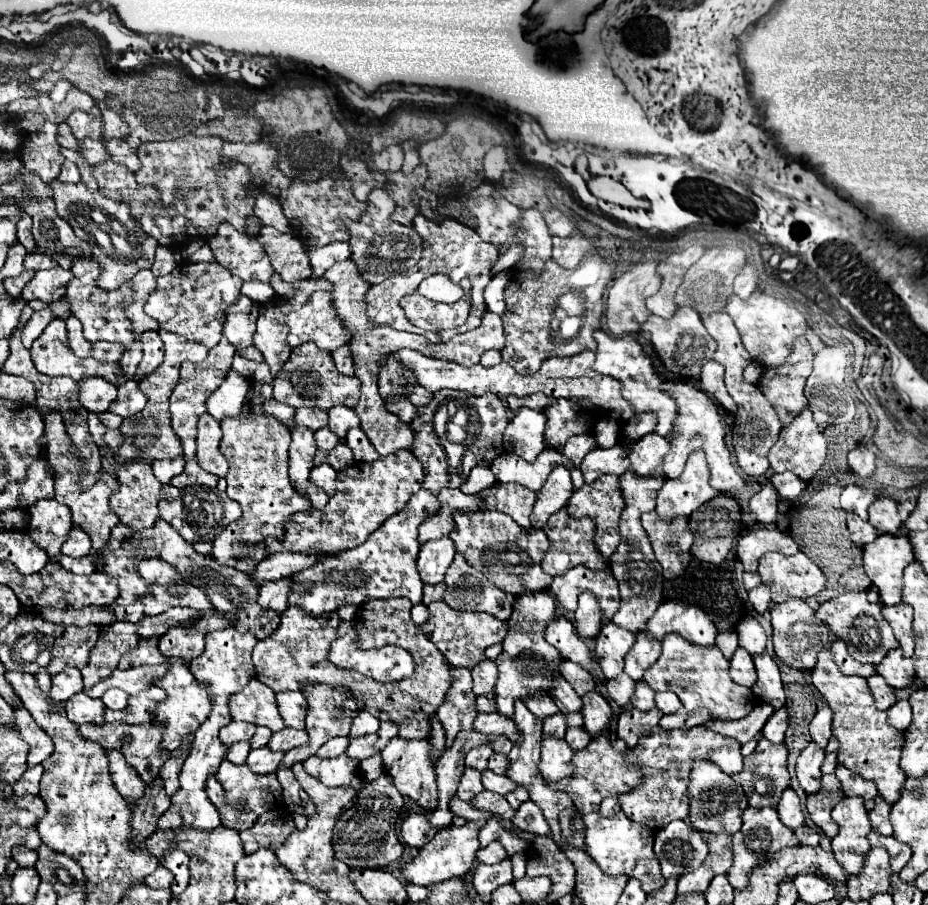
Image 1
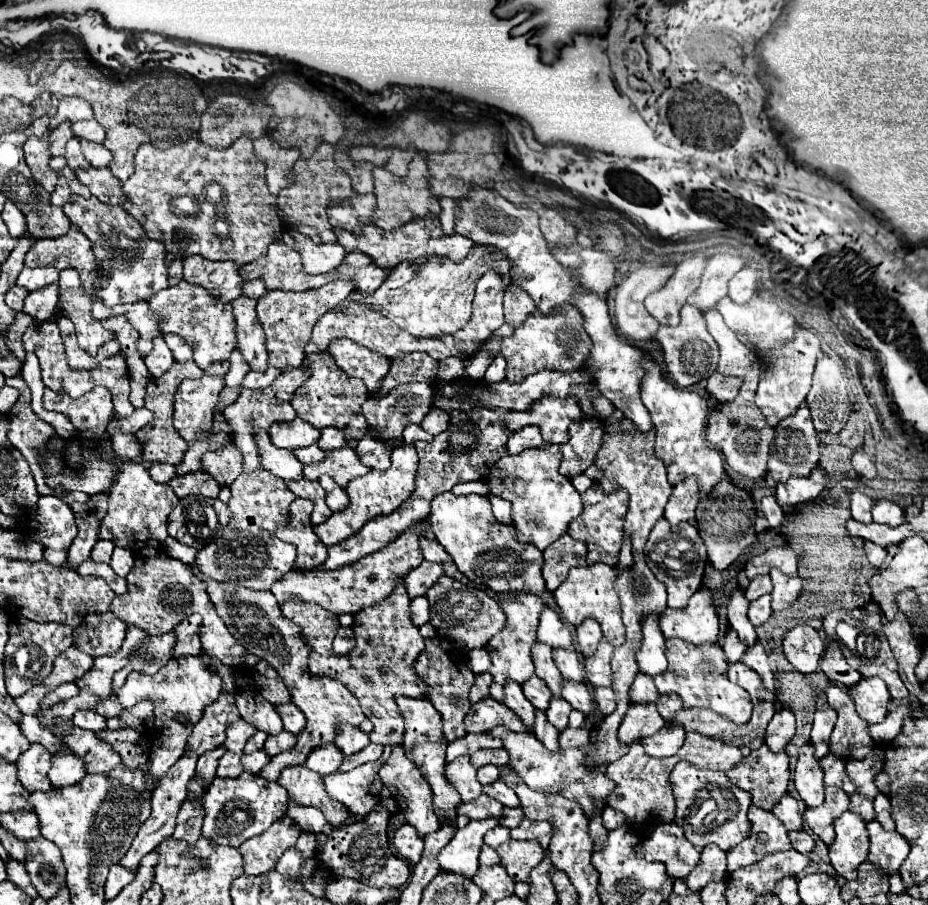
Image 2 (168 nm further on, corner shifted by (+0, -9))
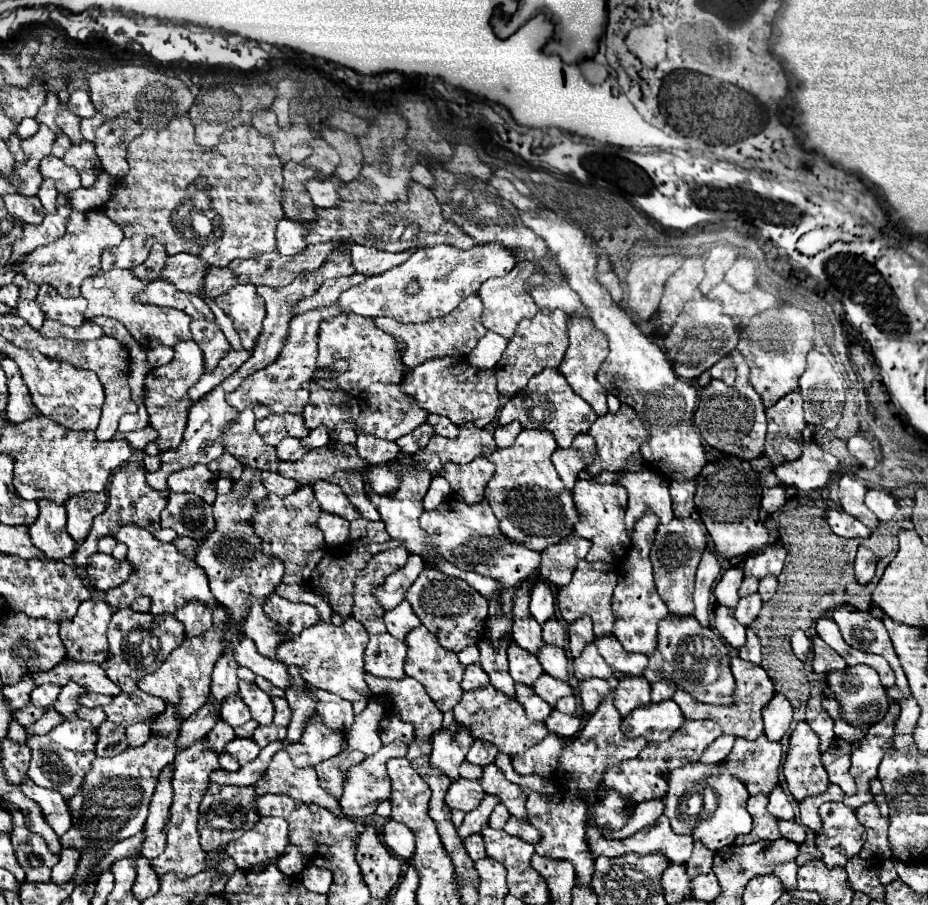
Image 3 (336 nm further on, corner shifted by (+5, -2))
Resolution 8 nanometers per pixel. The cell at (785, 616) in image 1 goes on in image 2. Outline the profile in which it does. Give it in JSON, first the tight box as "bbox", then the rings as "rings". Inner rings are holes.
{"bbox":[783,625,825,673],"rings":[[[797,625],[785,635],[783,651],[797,671],[815,673],[825,651],[825,641],[813,627]]]}

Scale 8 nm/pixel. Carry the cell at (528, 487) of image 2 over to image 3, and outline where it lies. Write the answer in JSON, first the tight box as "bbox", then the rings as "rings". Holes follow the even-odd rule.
{"bbox":[484,430,576,552],"rings":[[[522,430],[510,448],[498,448],[488,458],[490,462],[494,462],[496,470],[486,486],[484,496],[492,504],[492,510],[496,512],[496,518],[500,522],[500,530],[510,540],[526,544],[528,548],[532,548],[536,552],[542,552],[542,548],[546,548],[548,544],[556,544],[562,538],[566,538],[568,534],[572,534],[572,524],[576,522],[576,508],[574,508],[572,492],[568,488],[564,488],[562,480],[558,478],[558,474],[550,462],[550,456],[556,448],[558,448],[558,444],[556,444],[552,432],[548,432],[548,430]]]}

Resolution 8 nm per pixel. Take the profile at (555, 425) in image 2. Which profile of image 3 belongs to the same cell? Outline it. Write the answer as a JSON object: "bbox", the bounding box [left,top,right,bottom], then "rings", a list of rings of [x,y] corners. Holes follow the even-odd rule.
{"bbox":[498,368,596,448],"rings":[[[544,368],[544,372],[540,372],[538,376],[532,376],[526,390],[512,396],[498,412],[500,424],[510,424],[518,420],[524,428],[550,430],[560,448],[570,448],[574,436],[580,432],[588,432],[596,418],[596,412],[580,396],[576,396],[572,388],[568,388],[564,376],[560,376],[560,372],[554,368]]]}

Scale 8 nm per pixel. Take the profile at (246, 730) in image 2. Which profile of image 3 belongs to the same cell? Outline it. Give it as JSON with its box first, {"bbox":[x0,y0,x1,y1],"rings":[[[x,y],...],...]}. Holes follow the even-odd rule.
{"bbox":[220,696,252,728],"rings":[[[240,696],[232,698],[232,700],[224,700],[224,706],[220,710],[220,718],[230,724],[232,728],[238,728],[242,724],[246,724],[252,716],[248,712],[248,706],[240,700]]]}

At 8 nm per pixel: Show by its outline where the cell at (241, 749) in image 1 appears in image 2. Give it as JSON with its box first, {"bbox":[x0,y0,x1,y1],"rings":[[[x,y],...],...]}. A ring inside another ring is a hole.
{"bbox":[217,751,243,777],"rings":[[[227,751],[221,759],[219,759],[219,767],[217,767],[217,777],[239,777],[243,773],[243,765],[241,765],[241,757],[237,753]]]}

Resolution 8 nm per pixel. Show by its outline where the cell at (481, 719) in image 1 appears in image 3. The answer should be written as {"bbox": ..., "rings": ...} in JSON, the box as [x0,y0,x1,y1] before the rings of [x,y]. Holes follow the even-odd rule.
{"bbox":[512,734,564,784],"rings":[[[548,734],[542,742],[534,744],[528,752],[512,756],[512,766],[520,776],[540,776],[556,784],[564,784],[564,772],[560,770],[560,754],[564,750],[562,740],[556,734]]]}

